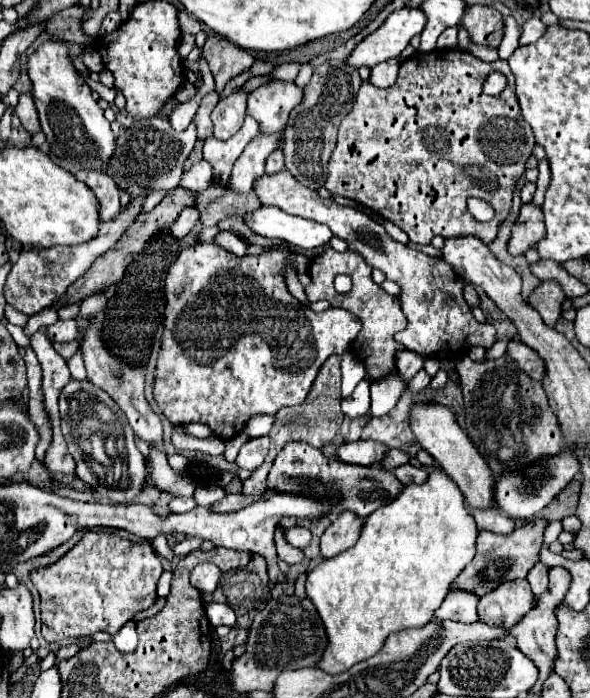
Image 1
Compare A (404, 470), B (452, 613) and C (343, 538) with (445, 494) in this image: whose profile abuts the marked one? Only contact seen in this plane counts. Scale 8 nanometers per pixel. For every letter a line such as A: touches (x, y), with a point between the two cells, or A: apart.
A: touches (418, 483)
B: touches (440, 604)
C: touches (348, 548)

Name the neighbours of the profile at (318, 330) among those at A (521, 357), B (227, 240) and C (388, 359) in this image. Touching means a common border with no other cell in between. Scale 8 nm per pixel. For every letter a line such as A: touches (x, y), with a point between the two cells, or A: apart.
A: apart
B: touches (228, 250)
C: touches (355, 316)

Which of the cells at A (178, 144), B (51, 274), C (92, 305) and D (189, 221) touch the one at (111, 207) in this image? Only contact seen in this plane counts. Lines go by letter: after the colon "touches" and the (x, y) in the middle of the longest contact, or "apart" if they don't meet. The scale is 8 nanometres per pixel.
A: touches (113, 178)
B: touches (112, 215)
C: apart
D: apart

